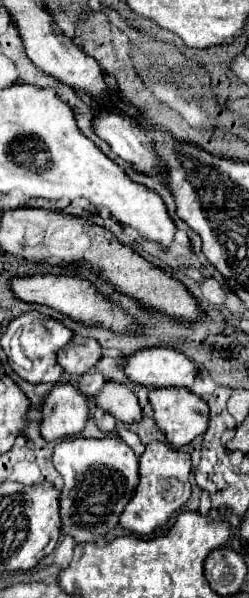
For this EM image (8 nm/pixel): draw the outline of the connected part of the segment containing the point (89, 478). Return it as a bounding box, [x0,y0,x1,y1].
[53,438,139,544]

